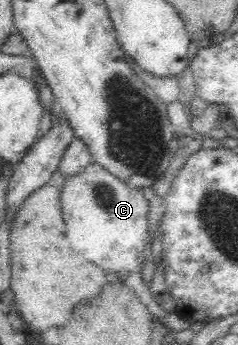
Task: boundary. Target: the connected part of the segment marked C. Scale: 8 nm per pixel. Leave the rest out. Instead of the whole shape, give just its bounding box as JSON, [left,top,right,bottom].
[59,160,154,280]

